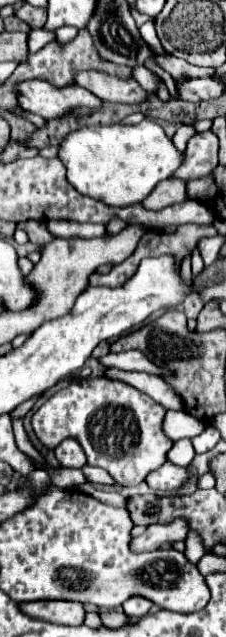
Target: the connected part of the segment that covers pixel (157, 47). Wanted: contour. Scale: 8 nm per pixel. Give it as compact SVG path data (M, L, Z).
M148 21L148 23L144 23L144 25L140 27L140 35L142 35L144 41L148 41L148 45L154 49L154 53L166 53L164 47L160 45L158 37L156 37L156 29L154 29L154 23L152 23L152 21Z

